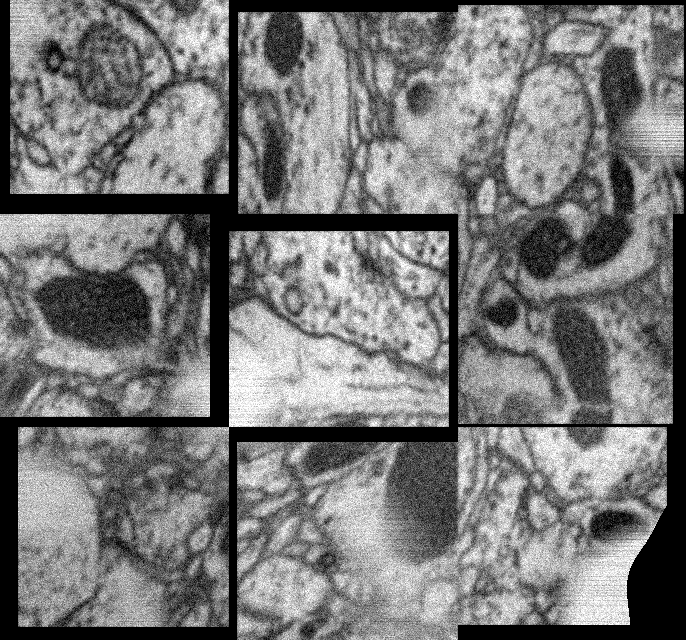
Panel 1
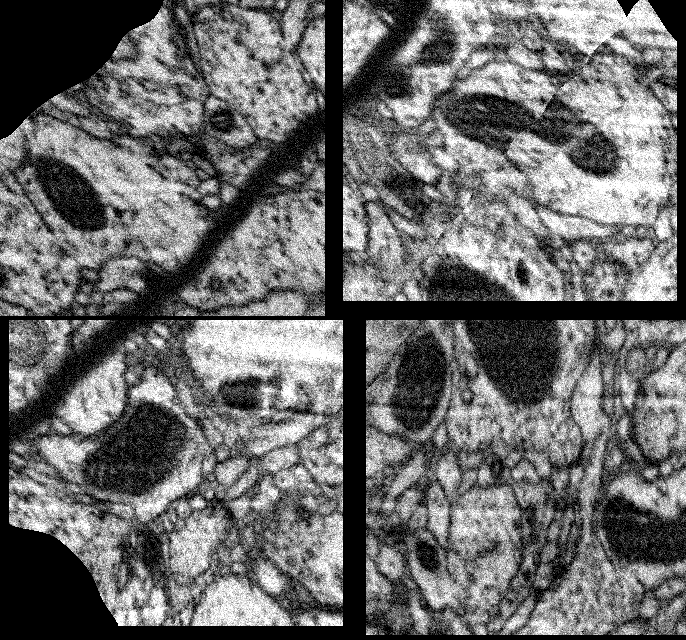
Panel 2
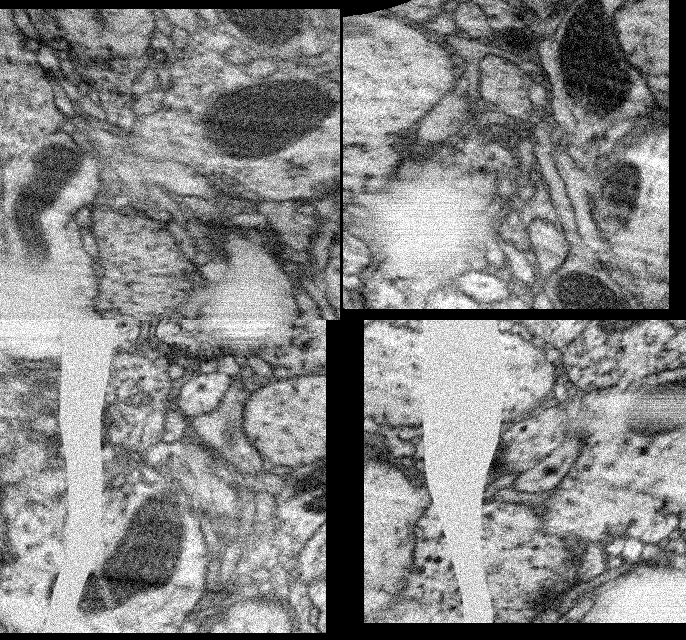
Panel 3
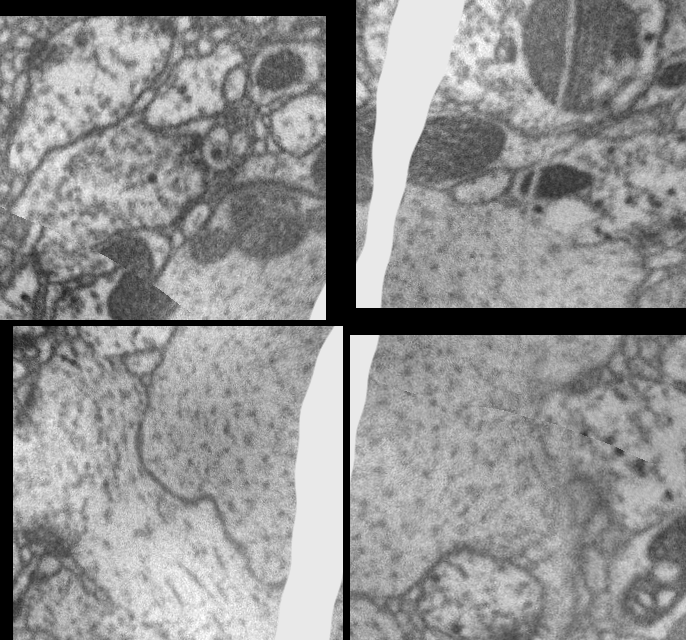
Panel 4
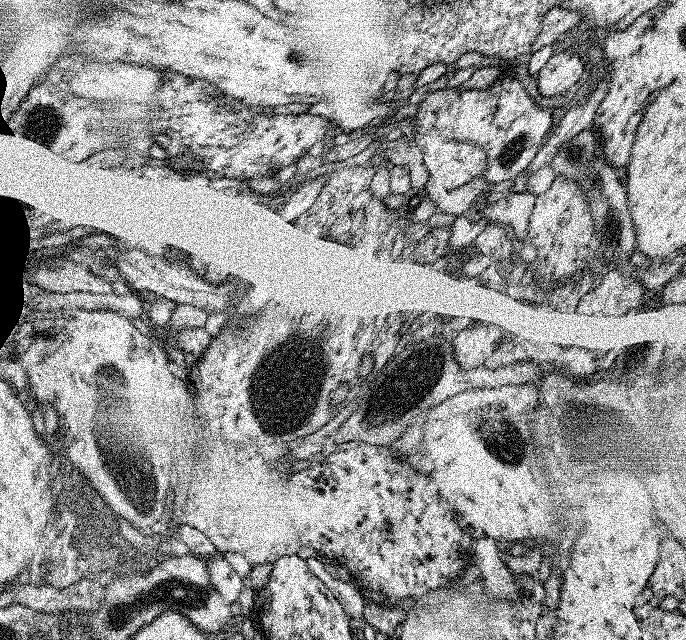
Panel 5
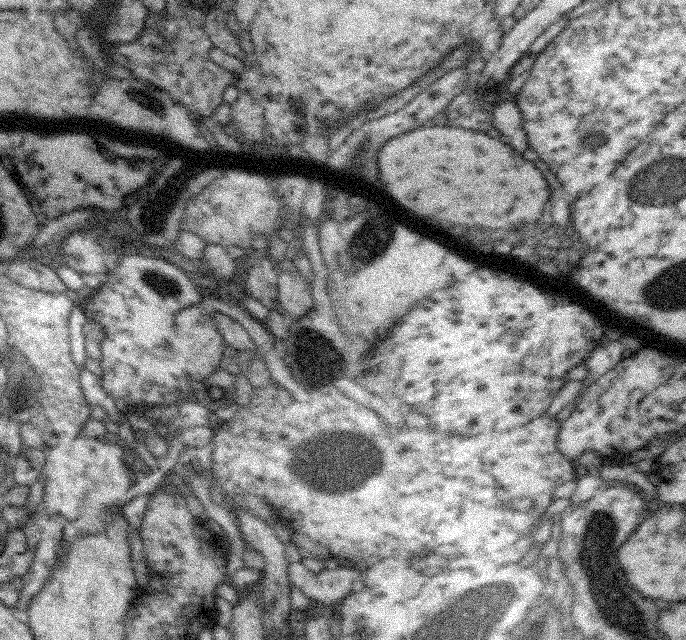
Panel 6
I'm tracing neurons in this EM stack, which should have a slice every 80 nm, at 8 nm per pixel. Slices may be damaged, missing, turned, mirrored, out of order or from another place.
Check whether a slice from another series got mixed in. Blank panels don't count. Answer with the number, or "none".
4

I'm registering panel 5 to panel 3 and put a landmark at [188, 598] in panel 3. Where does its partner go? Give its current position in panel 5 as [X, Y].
[71, 447]

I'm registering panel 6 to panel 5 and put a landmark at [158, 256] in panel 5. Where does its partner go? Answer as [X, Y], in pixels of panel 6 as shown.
[249, 616]

